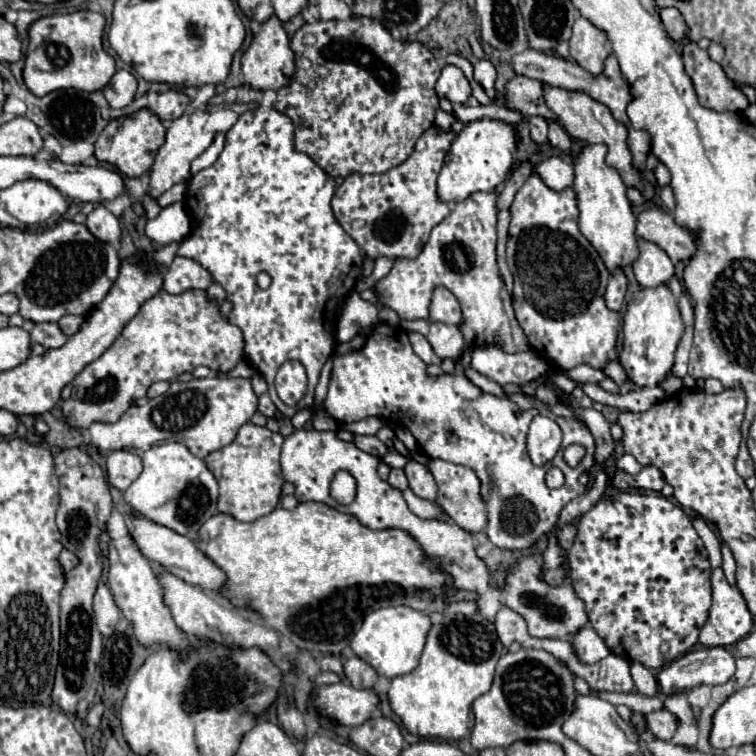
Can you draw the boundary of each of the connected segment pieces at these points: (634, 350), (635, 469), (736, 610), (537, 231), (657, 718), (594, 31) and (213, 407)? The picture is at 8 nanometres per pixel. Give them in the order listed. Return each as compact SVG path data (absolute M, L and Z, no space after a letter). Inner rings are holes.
M664 284L640 290L634 300L628 302L628 310L624 314L624 348L620 352L620 362L628 378L638 386L658 386L664 382L674 364L674 352L682 334L684 320L670 288Z
M624 454L620 460L618 460L618 464L616 464L622 472L626 472L626 474L638 474L640 470L642 470L642 466L636 462L636 458L632 456L632 454Z
M714 568L712 576L712 606L706 624L700 630L698 644L702 646L734 646L752 630L752 614L738 588L730 586L722 568Z
M530 176L524 186L516 192L510 206L512 222L508 230L506 256L512 276L516 276L516 318L524 330L530 346L540 356L552 360L560 370L568 372L580 364L588 364L596 370L604 370L608 354L616 348L620 314L608 310L604 304L604 290L610 278L602 258L592 244L578 230L578 206L572 188L562 192L550 190L538 176Z
M666 708L646 714L646 726L652 730L660 740L670 740L678 728L678 718L668 712Z
M580 16L572 26L570 56L590 74L600 74L600 70L604 68L604 58L608 58L610 52L612 42L608 40L606 32Z
M208 376L208 378L192 378L190 382L172 382L168 392L148 400L144 406L130 406L114 424L94 422L88 428L90 444L104 450L148 450L156 442L180 442L184 444L194 456L206 458L212 450L218 450L226 444L230 444L236 438L236 432L242 424L246 424L252 414L258 408L258 396L252 390L250 378L220 378L220 376Z

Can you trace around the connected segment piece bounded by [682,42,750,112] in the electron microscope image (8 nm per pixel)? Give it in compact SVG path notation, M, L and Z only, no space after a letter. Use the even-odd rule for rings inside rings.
M688 42L682 50L684 66L688 76L694 80L696 94L704 108L716 112L742 112L748 108L748 98L734 86L734 82L724 74L720 64L712 62L708 52L698 48L696 42Z

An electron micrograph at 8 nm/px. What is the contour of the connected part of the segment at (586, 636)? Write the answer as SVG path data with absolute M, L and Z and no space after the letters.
M586 626L584 630L580 630L574 636L572 642L574 642L574 646L576 646L578 654L580 654L580 660L588 662L588 664L598 662L598 660L602 660L602 658L606 658L610 654L604 640L594 632L592 626Z

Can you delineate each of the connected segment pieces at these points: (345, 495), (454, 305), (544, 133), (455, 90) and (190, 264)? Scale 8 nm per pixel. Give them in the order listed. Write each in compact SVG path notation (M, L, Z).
M338 472L332 480L332 486L330 486L330 494L336 502L340 504L350 504L352 498L356 496L356 482L354 478L348 474L348 472Z
M436 288L430 304L430 320L442 324L460 324L462 312L456 296L450 290Z
M540 116L528 118L528 128L530 128L530 138L532 142L536 142L538 146L548 142L548 122Z
M444 66L442 76L436 82L436 92L440 98L448 98L452 104L456 104L456 102L464 104L468 100L468 96L472 94L472 88L460 68Z
M176 256L164 272L164 290L170 294L182 294L192 288L206 290L212 282L212 274L192 258Z

